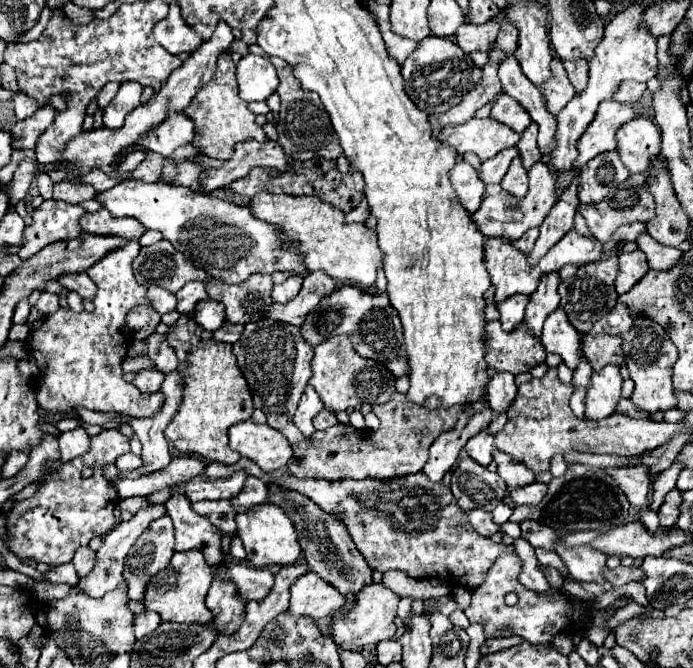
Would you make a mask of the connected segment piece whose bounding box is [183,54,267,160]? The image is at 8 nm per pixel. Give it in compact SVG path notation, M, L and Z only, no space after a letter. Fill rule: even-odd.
M231 54L219 56L217 72L213 80L197 92L197 96L191 100L191 104L187 106L183 114L187 114L195 122L195 142L191 144L197 146L209 158L229 160L229 156L235 150L235 144L245 140L257 140L257 142L267 140L263 128L255 124L255 114L247 108L247 102L243 102L237 94L235 64L231 60Z

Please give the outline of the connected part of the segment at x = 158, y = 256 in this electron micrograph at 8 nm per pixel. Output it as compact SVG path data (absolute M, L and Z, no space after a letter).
M167 240L141 248L133 262L133 274L141 286L157 284L167 292L177 292L191 280L207 282L211 278L203 268L197 268L177 252Z

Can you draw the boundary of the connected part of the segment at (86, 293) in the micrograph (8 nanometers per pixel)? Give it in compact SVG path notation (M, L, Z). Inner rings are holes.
M85 272L83 274L67 274L67 276L59 278L59 282L69 292L77 292L83 300L93 300L95 298L97 286L93 284L93 280Z

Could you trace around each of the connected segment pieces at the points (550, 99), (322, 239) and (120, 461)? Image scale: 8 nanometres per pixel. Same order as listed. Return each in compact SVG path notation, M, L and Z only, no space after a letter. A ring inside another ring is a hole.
M553 58L551 62L551 78L547 82L543 82L541 86L541 94L545 98L545 108L551 112L551 114L559 114L565 104L573 98L575 90L565 74L565 68L563 68L563 62L559 58Z
M261 192L245 204L251 214L259 220L275 224L285 234L287 242L295 242L303 264L309 272L323 270L331 278L347 284L373 286L377 278L377 268L383 262L383 252L377 246L377 234L371 232L365 224L349 224L343 210L321 202L315 196L287 196Z
M123 454L123 456L119 456L117 458L117 462L115 462L115 466L117 466L117 470L119 472L125 472L125 470L135 470L135 468L139 468L143 462L141 462L141 458L139 456L135 456L135 454Z

